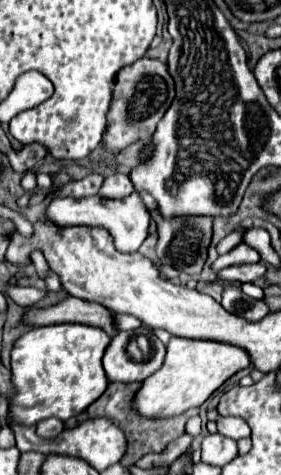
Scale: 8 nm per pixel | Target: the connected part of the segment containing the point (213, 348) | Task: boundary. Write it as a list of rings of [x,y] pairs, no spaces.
[[[172,336],[170,342],[166,344],[166,358],[162,366],[140,384],[140,390],[134,394],[132,406],[142,418],[178,416],[206,402],[208,396],[216,388],[220,388],[234,372],[248,366],[250,366],[250,358],[242,348],[220,342],[186,340]]]

